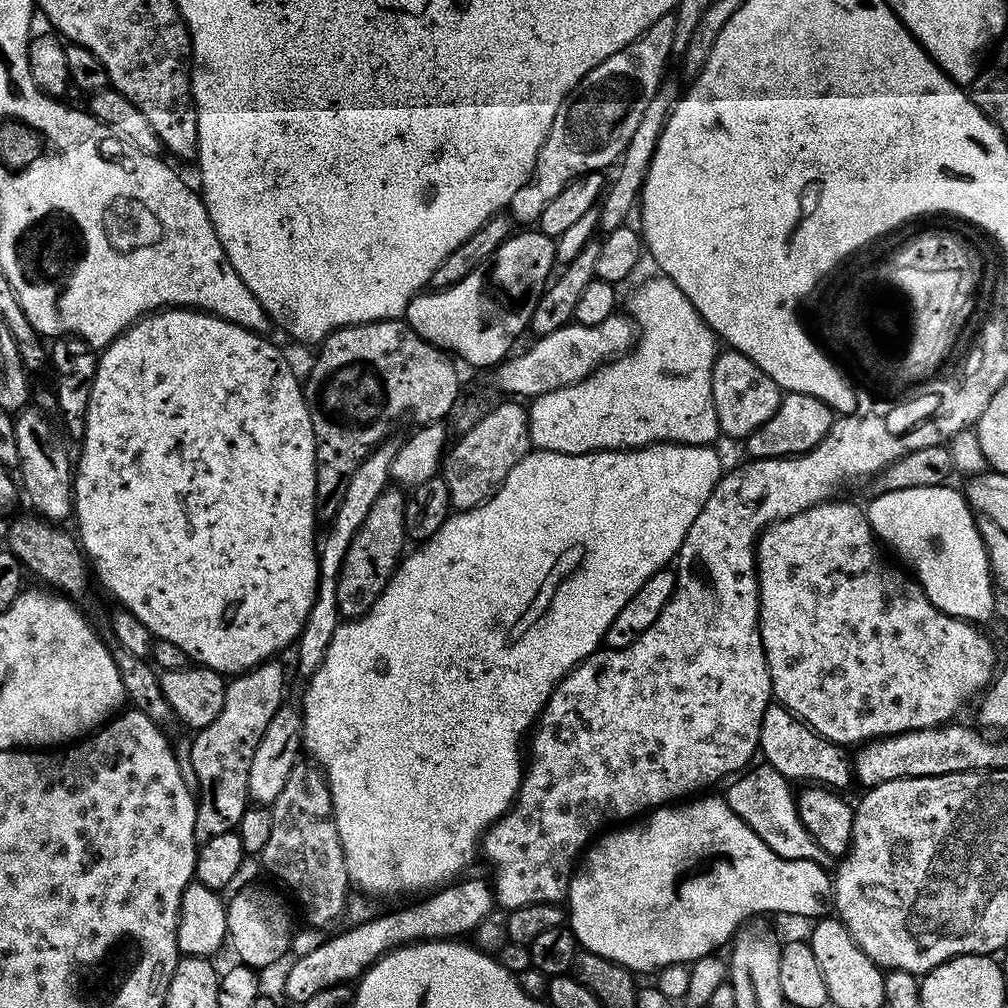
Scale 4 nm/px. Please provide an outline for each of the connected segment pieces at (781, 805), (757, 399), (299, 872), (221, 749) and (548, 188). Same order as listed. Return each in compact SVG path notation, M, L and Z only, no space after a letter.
M765 763L753 765L744 773L741 773L732 783L724 798L728 805L742 818L752 830L776 854L780 857L791 860L812 860L824 867L831 867L834 858L828 854L806 833L806 828L802 826L801 819L798 818L795 793L791 783L785 777L774 770L773 767Z
M724 350L714 362L712 397L721 433L725 437L733 436L734 439L743 441L751 432L758 430L758 426L762 426L762 422L766 422L774 410L778 410L782 389L749 356L735 350Z
M297 762L290 770L286 786L282 786L282 794L271 804L272 829L266 846L258 854L258 860L276 880L281 880L296 895L298 903L304 907L304 916L316 928L324 928L332 924L344 912L344 903L348 900L348 867L342 850L342 842L338 834L336 816L332 812L332 795L328 789L328 781L319 767L311 763Z
M279 659L265 660L246 672L233 675L225 683L226 698L218 718L199 729L192 740L192 772L200 783L196 805L196 838L203 842L214 834L226 834L239 825L242 814L250 807L248 783L250 762L272 715L282 706L284 668Z
M672 14L658 18L630 46L622 46L618 54L610 54L606 62L590 69L574 86L574 90L558 106L550 134L536 155L536 165L530 178L514 194L510 216L520 226L532 226L539 221L546 202L558 198L570 182L587 172L604 172L627 150L648 112L648 103L660 88L664 67L670 62L675 18Z

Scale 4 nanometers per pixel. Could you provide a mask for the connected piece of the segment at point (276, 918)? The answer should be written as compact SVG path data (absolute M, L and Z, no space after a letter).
M248 888L240 892L226 904L228 910L228 935L230 948L236 951L235 959L249 968L263 970L275 960L284 956L288 943L292 940L292 920L284 909L284 904L276 896L263 892L260 888Z

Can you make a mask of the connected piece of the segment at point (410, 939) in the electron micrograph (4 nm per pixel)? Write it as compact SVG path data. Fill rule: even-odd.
M476 876L469 880L463 879L437 887L433 896L425 895L420 898L425 900L420 900L409 908L400 908L397 912L364 920L361 924L322 941L317 948L310 949L305 956L298 957L289 966L288 973L284 976L285 994L293 1000L293 1005L298 1006L306 1002L306 998L314 998L314 994L336 984L347 985L359 981L375 960L393 948L402 948L421 940L464 938L472 934L483 919L494 911L494 888L487 879L479 880Z

